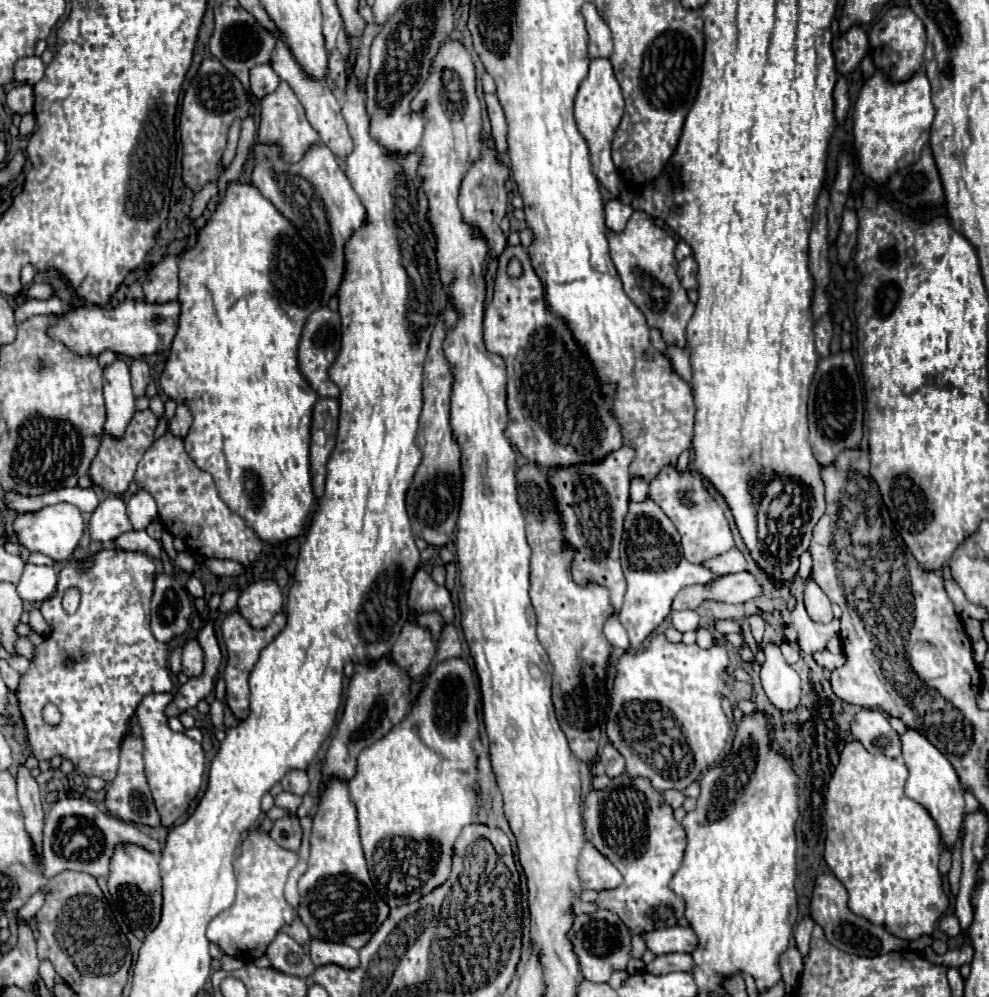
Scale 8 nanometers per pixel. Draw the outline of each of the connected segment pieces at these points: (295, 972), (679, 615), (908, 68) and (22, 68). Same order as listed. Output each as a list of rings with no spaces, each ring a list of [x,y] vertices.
[[[278,934],[270,942],[266,956],[270,958],[272,968],[276,968],[284,974],[290,974],[290,976],[298,976],[298,978],[310,976],[316,968],[310,960],[308,952],[304,950],[304,946],[300,946],[288,934]]]
[[[684,610],[684,612],[672,612],[670,614],[672,618],[672,624],[676,630],[680,632],[688,632],[688,630],[696,630],[698,628],[698,622],[700,622],[700,616],[696,610]]]
[[[894,6],[870,30],[870,46],[876,68],[882,68],[896,82],[908,80],[916,70],[922,68],[922,54],[926,48],[924,24],[908,6]]]
[[[26,56],[26,58],[22,58],[22,60],[16,62],[16,66],[14,66],[14,78],[18,82],[22,82],[22,84],[34,86],[38,80],[42,80],[44,70],[46,70],[46,66],[44,66],[44,62],[42,62],[40,56]]]

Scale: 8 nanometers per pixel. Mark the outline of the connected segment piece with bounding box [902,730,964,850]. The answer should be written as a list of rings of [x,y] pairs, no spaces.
[[[908,730],[902,736],[902,758],[904,758],[904,764],[910,772],[910,776],[906,780],[906,796],[912,798],[914,802],[922,804],[930,812],[930,816],[934,818],[934,822],[940,830],[940,838],[942,838],[944,848],[954,850],[958,836],[960,836],[962,816],[964,816],[962,784],[960,784],[960,778],[958,778],[954,766],[948,762],[948,758],[938,748],[934,748],[916,730]]]

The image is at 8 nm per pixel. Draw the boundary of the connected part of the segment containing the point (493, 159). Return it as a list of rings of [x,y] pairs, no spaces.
[[[486,144],[486,146],[482,146],[480,158],[470,166],[470,170],[466,172],[466,176],[462,178],[462,184],[460,184],[458,208],[462,212],[462,220],[466,224],[470,224],[472,228],[476,228],[482,234],[482,238],[488,242],[490,258],[496,258],[506,246],[506,236],[500,230],[500,220],[506,216],[506,210],[508,210],[508,192],[504,186],[508,176],[510,176],[508,166],[498,158],[496,148]]]

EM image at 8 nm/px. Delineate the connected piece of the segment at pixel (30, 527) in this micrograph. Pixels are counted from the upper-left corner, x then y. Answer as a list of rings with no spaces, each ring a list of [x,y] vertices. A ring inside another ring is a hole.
[[[54,504],[54,506],[46,506],[38,512],[30,512],[30,514],[22,514],[16,522],[14,522],[18,540],[24,548],[28,548],[30,552],[40,552],[50,556],[56,562],[68,562],[72,552],[76,550],[82,534],[84,534],[84,518],[78,512],[78,508],[74,504]]]

